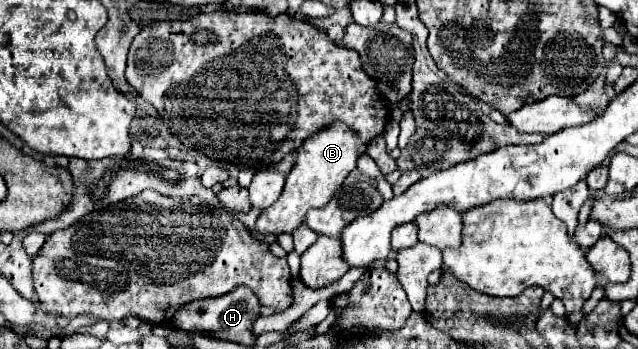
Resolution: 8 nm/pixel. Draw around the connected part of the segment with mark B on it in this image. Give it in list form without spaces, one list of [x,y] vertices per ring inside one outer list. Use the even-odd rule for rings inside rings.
[[[331,123],[323,131],[309,137],[297,149],[297,161],[291,173],[287,175],[281,197],[271,207],[261,211],[255,223],[255,231],[261,237],[265,235],[277,237],[281,233],[293,233],[293,229],[297,229],[305,221],[305,215],[309,209],[327,205],[327,201],[331,201],[331,197],[335,195],[335,189],[339,189],[345,177],[355,169],[355,161],[361,153],[365,153],[365,149],[367,149],[365,143],[361,143],[361,139],[355,133],[351,133],[351,129],[343,123]]]

